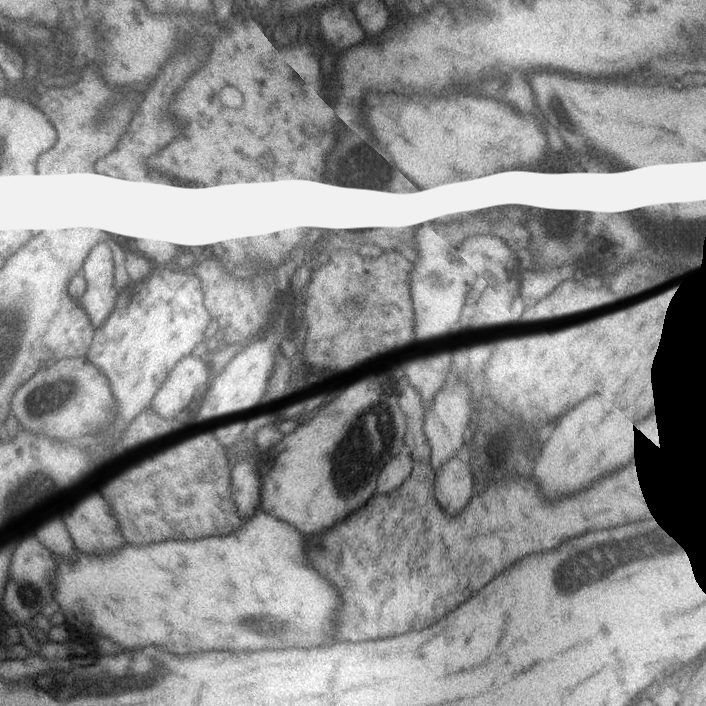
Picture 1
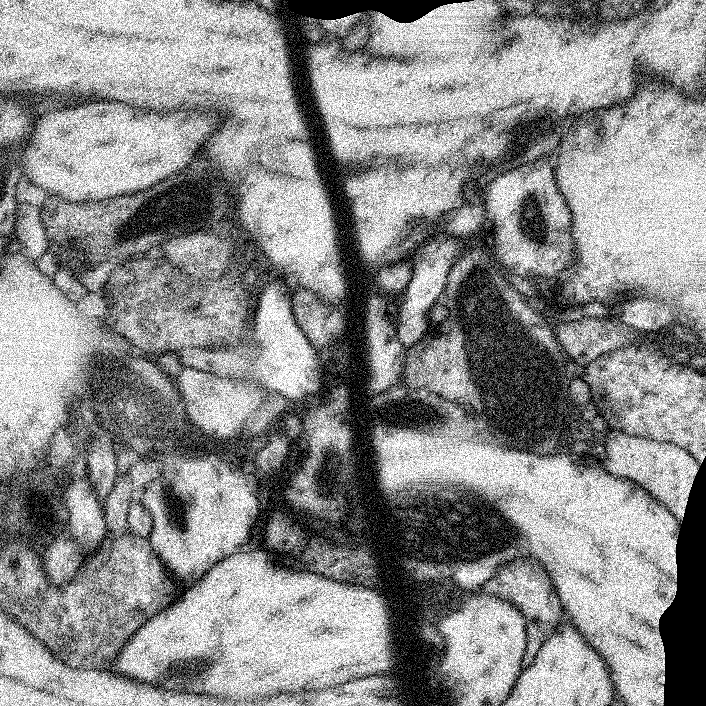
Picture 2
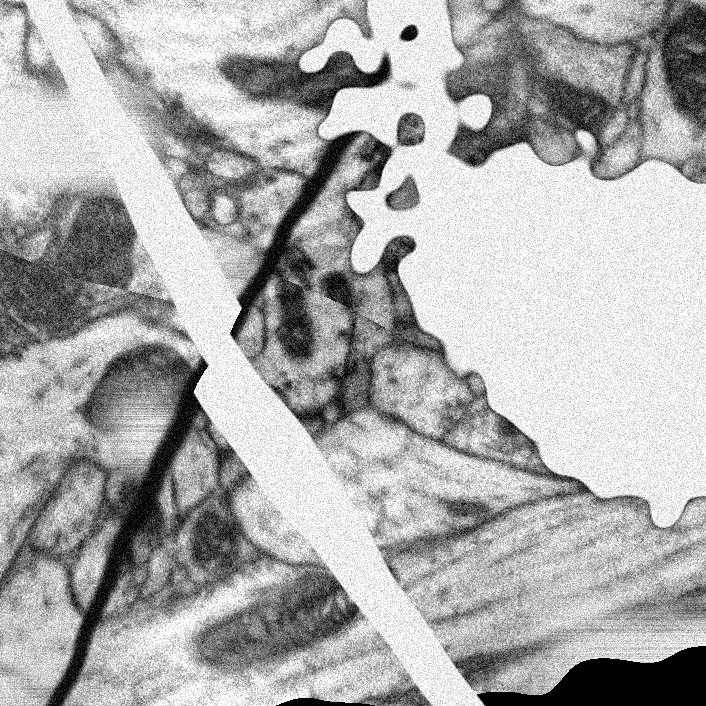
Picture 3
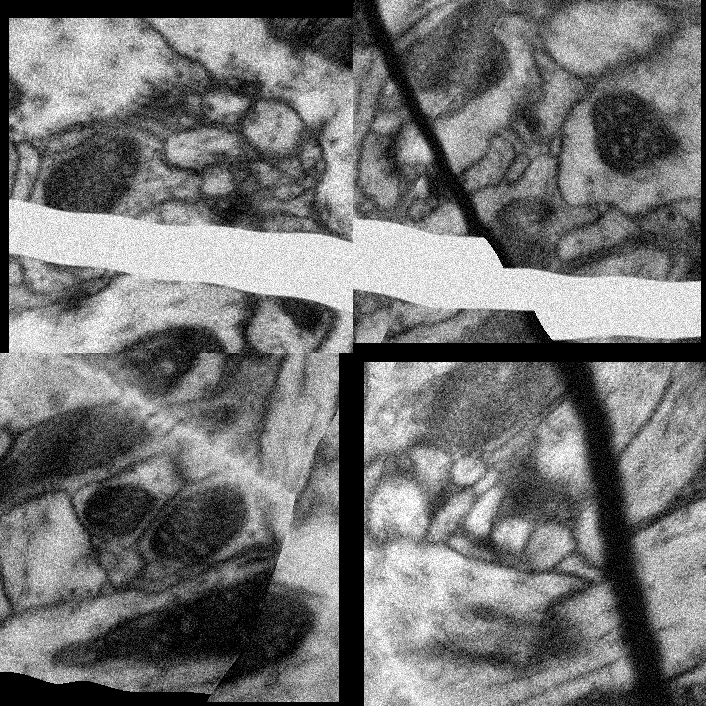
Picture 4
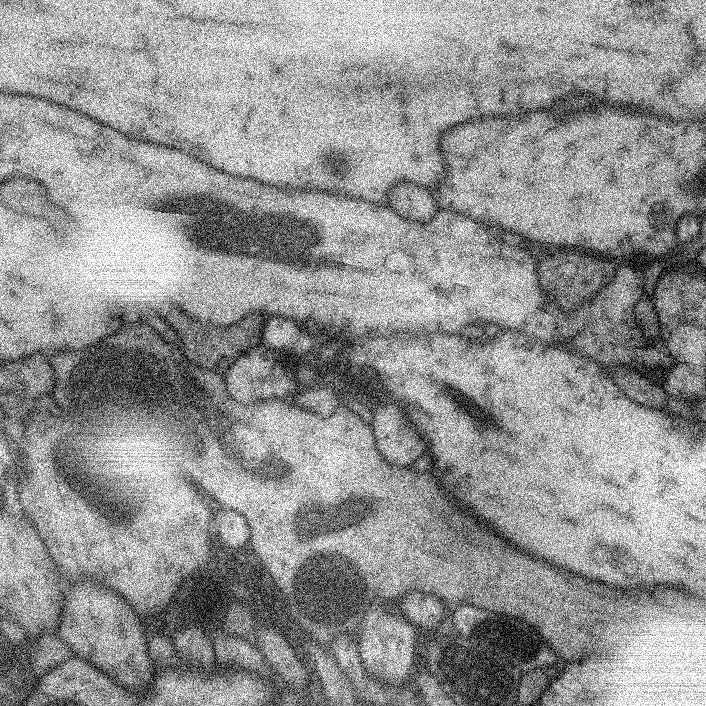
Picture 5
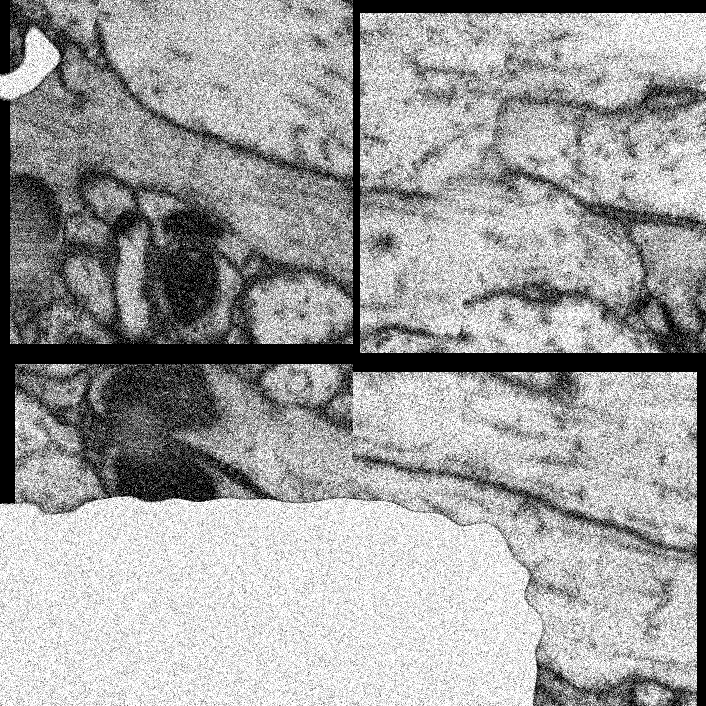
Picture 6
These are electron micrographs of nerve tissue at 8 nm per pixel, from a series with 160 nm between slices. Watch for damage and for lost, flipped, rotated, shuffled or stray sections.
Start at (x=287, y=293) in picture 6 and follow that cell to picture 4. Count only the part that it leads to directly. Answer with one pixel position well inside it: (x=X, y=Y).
(x=41, y=555)

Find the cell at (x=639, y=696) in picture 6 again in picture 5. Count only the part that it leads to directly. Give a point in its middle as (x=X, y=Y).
(x=280, y=334)

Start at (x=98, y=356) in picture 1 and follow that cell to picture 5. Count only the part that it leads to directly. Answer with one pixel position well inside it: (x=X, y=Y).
(x=406, y=199)

